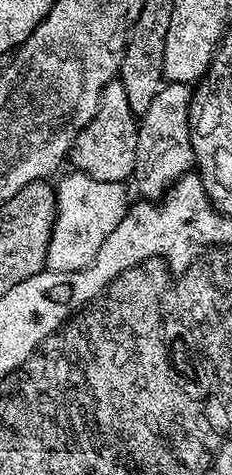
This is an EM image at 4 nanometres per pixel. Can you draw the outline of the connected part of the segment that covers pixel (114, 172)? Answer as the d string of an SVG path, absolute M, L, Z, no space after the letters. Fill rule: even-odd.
M121 80L107 83L97 114L75 139L71 150L72 168L85 173L91 179L105 180L107 183L128 182L135 167L138 124L138 118L131 111L131 103L127 103L127 91L123 91Z

